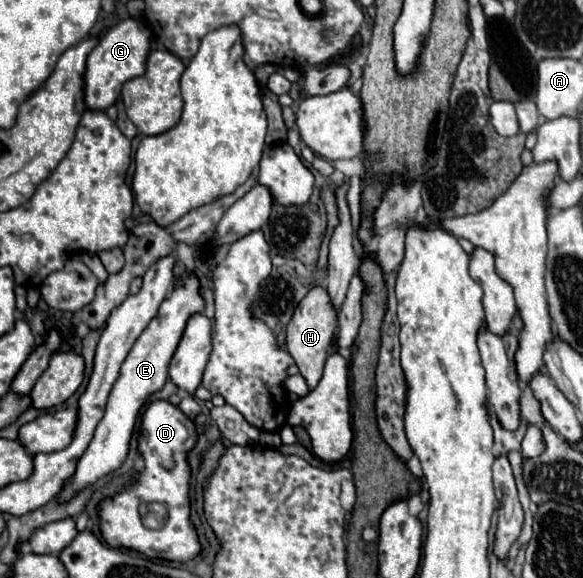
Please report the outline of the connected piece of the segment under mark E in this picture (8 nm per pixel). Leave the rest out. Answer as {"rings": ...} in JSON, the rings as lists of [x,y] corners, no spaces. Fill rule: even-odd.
{"rings":[[[183,271],[181,275],[175,277],[173,289],[163,299],[157,315],[143,329],[143,333],[135,341],[133,349],[129,351],[125,363],[121,365],[119,379],[115,381],[115,385],[111,389],[107,409],[105,409],[105,415],[103,415],[103,419],[99,421],[99,425],[95,429],[95,437],[89,443],[83,457],[79,459],[73,479],[59,493],[59,497],[57,497],[59,501],[71,499],[79,489],[83,489],[83,487],[95,483],[99,477],[105,477],[107,473],[115,471],[125,461],[127,451],[129,451],[129,441],[131,441],[133,427],[135,427],[137,413],[139,413],[141,405],[145,403],[145,399],[151,393],[159,391],[165,385],[169,361],[171,361],[171,357],[173,357],[173,353],[175,353],[175,349],[177,349],[177,345],[183,337],[183,331],[185,331],[185,325],[187,325],[189,317],[195,315],[195,313],[203,313],[203,311],[205,311],[205,299],[201,297],[199,277],[193,271]]]}

